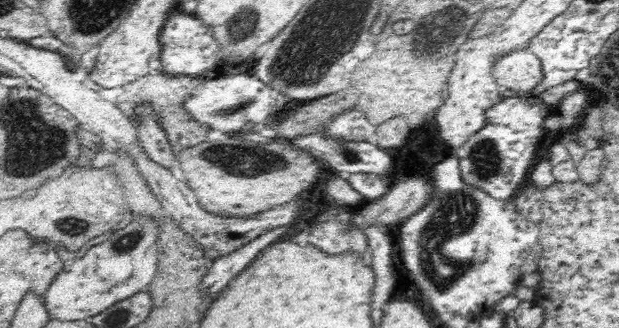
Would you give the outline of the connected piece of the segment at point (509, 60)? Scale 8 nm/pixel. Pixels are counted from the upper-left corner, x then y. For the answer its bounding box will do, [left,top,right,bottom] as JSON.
[493,47,543,98]

